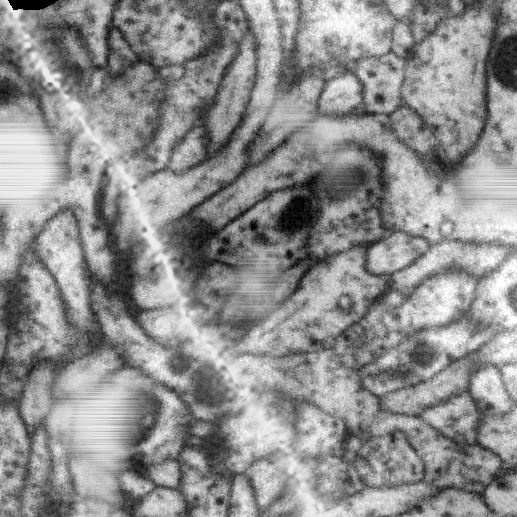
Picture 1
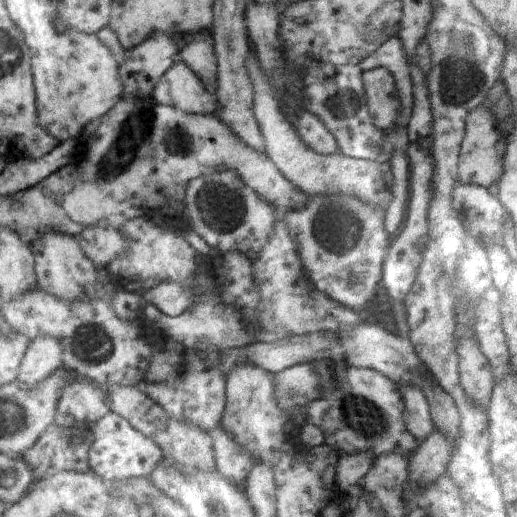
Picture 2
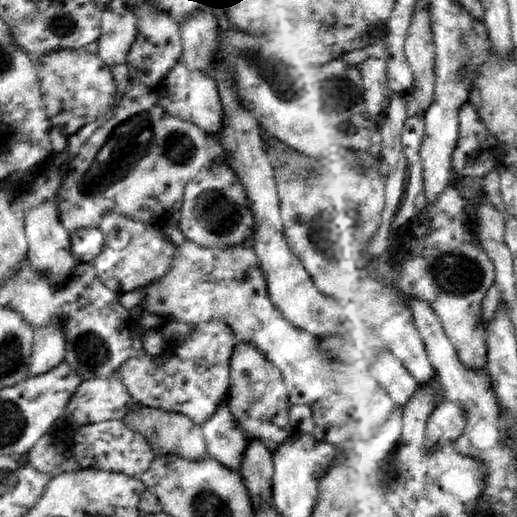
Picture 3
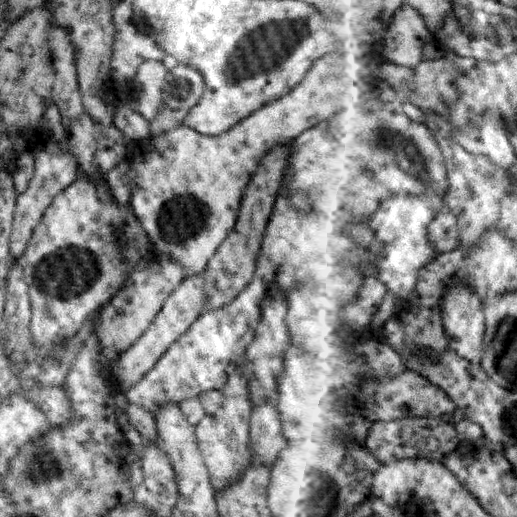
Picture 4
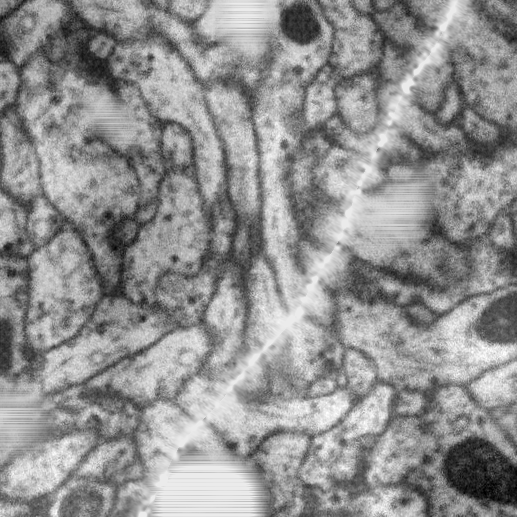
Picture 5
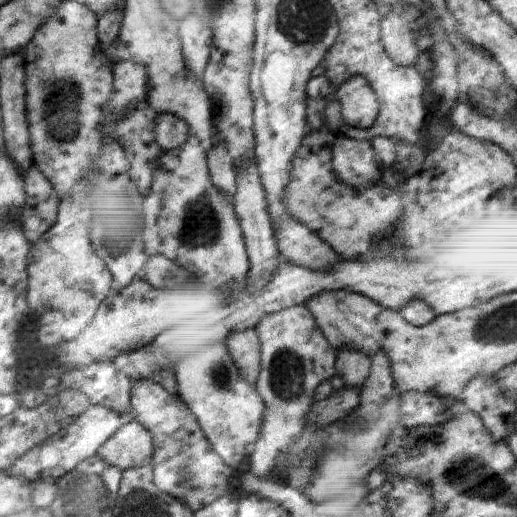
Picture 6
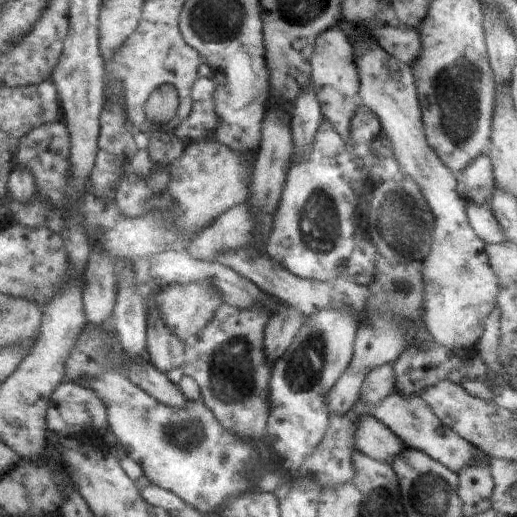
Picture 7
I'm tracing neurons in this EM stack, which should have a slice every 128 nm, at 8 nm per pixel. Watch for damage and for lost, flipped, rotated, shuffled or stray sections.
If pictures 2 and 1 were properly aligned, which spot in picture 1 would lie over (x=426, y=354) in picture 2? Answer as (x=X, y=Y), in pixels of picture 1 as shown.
(x=86, y=348)

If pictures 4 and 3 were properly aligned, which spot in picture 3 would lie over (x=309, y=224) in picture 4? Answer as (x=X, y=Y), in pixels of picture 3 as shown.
(x=213, y=239)

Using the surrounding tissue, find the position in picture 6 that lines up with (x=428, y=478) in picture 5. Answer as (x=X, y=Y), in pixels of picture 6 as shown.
(x=424, y=485)

